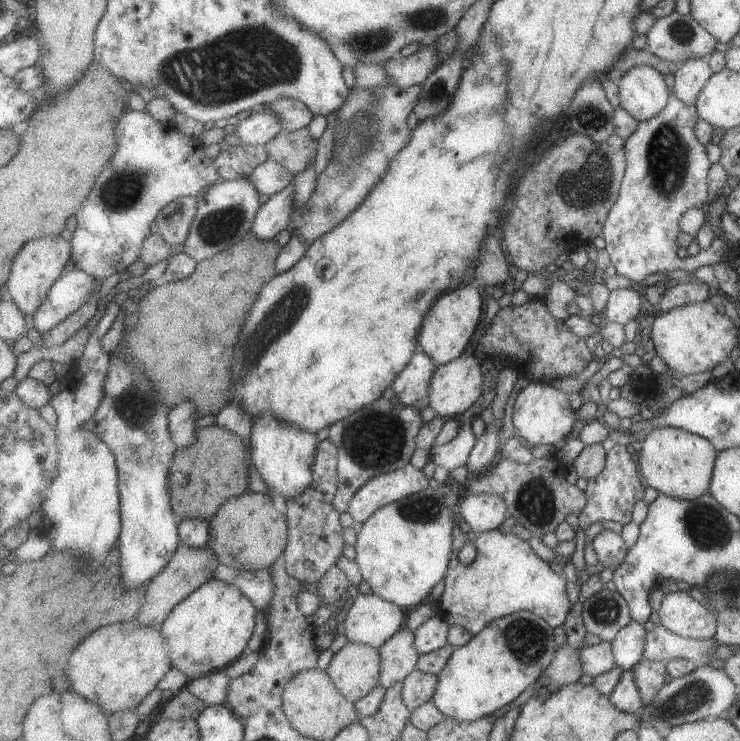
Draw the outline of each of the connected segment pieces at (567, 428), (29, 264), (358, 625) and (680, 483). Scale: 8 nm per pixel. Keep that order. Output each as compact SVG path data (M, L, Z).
M539 379L532 380L518 394L512 419L517 436L526 439L531 445L554 445L564 438L574 436L579 427L579 421L571 410L567 395Z
M62 236L34 240L20 252L13 267L13 276L7 286L10 296L27 316L36 315L37 311L49 300L54 284L65 276L66 268L72 260L72 241L68 242Z
M375 593L361 594L346 616L346 636L352 643L367 643L381 650L406 627L408 613Z
M656 427L641 444L638 463L648 487L678 499L696 499L709 491L717 451L706 438L675 427Z

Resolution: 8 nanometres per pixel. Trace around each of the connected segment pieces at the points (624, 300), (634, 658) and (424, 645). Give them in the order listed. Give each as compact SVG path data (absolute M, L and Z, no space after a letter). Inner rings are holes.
M637 288L612 290L601 316L609 323L625 325L632 319L636 320L641 311L641 301Z
M632 620L618 632L611 643L616 666L624 671L634 668L642 659L644 644L645 630L643 625Z
M439 613L417 630L417 648L426 655L450 644L451 625Z

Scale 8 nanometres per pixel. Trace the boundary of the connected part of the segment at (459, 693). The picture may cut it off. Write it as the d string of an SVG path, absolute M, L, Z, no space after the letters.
M517 611L499 617L484 627L478 635L472 636L470 643L464 647L460 646L452 656L448 667L439 675L441 686L436 692L434 702L447 717L458 721L475 722L491 716L513 702L541 678L544 670L554 659L557 648L553 629L540 616L529 611Z

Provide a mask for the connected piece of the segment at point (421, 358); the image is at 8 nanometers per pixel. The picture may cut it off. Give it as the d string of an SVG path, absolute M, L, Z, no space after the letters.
M419 349L410 365L398 376L393 388L401 403L424 410L432 404L432 386L439 365L429 353Z

